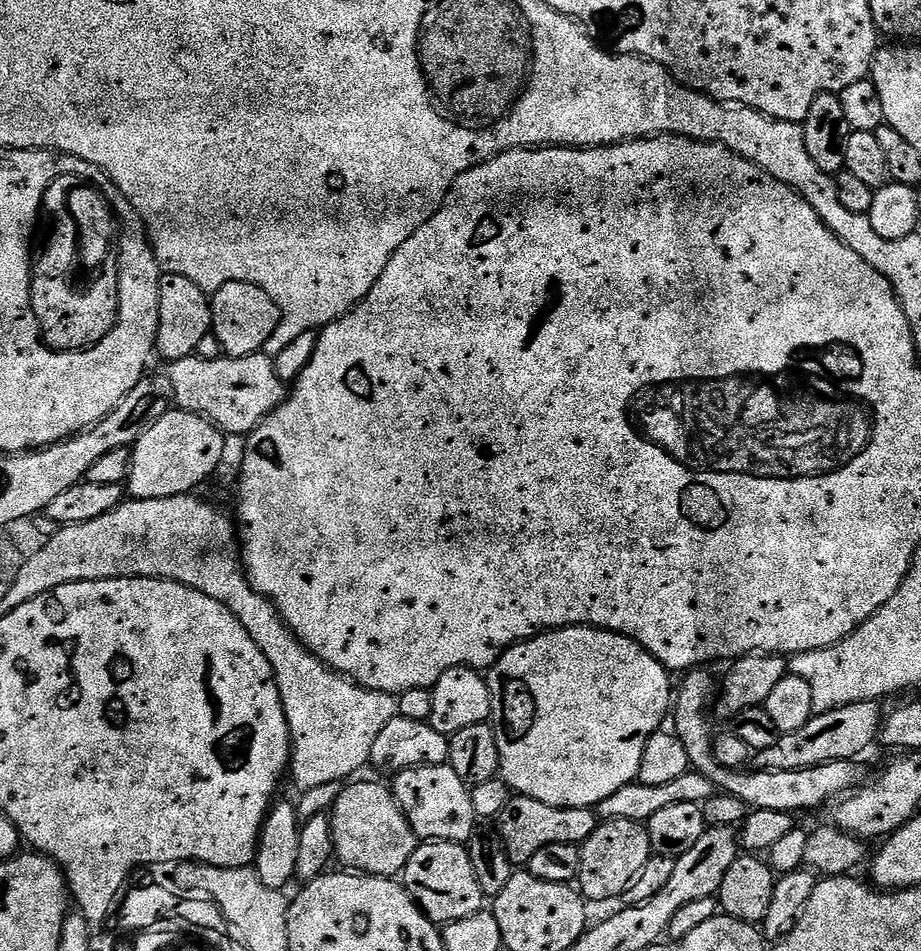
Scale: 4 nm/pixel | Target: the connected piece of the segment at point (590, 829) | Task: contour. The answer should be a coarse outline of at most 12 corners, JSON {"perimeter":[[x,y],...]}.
{"perimeter":[[513,795],[494,817],[513,865],[542,846],[581,845],[590,808],[555,808]]}

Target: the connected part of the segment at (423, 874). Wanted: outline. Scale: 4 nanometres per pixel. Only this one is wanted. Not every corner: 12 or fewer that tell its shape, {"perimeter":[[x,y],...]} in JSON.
{"perimeter":[[421,843],[402,883],[437,926],[485,907],[462,844]]}

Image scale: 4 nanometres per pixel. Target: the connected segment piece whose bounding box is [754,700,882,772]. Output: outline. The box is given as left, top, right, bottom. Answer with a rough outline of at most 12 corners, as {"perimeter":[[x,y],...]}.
{"perimeter":[[881,705],[813,715],[755,753],[757,769],[806,770],[855,761],[882,727]]}

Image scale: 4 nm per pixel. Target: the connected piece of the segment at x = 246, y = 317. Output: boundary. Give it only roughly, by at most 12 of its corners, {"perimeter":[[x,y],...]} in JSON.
{"perimeter":[[258,286],[211,293],[225,357],[265,351],[280,311]]}

